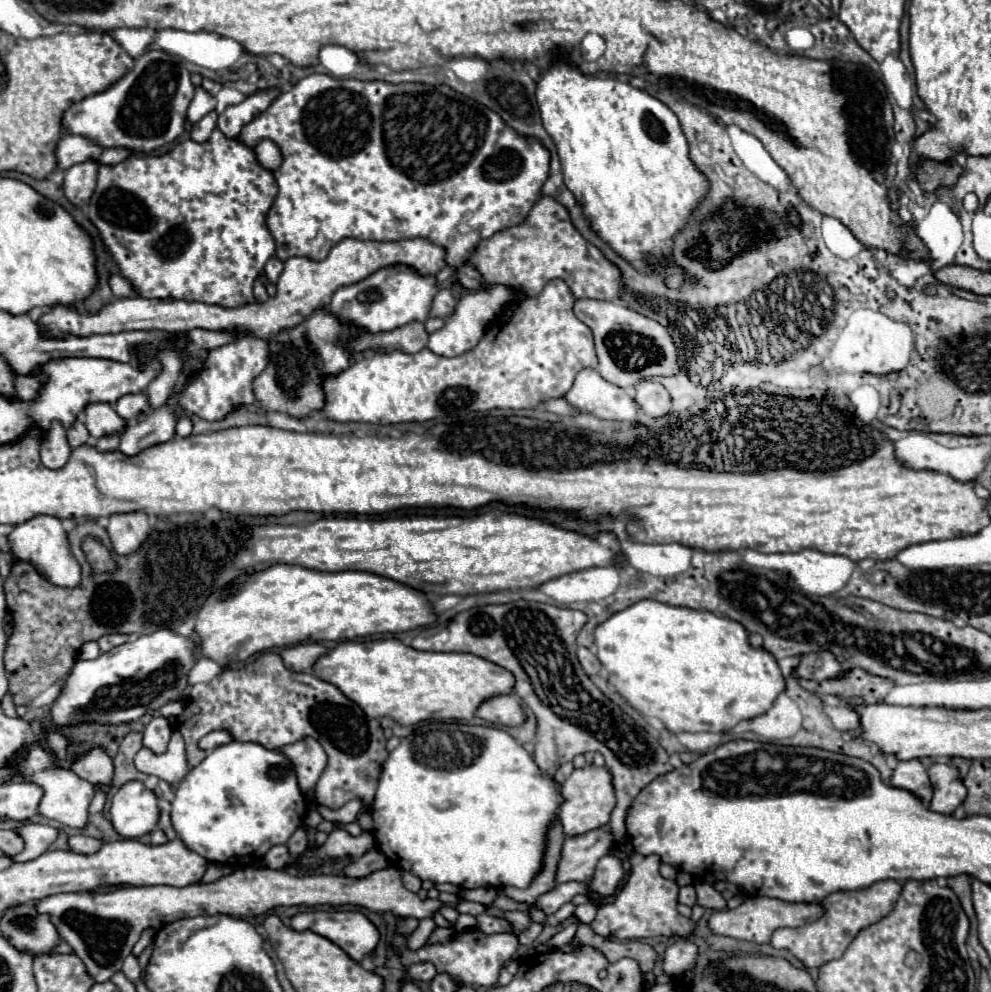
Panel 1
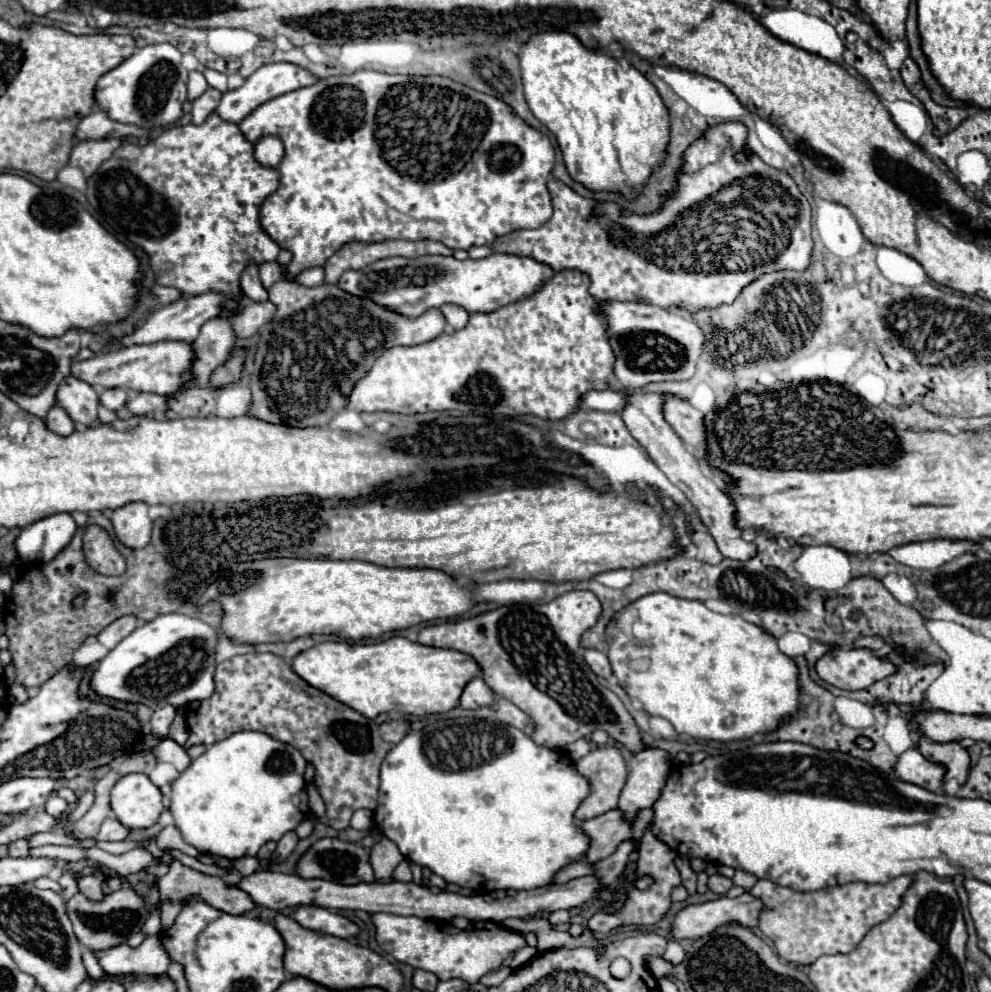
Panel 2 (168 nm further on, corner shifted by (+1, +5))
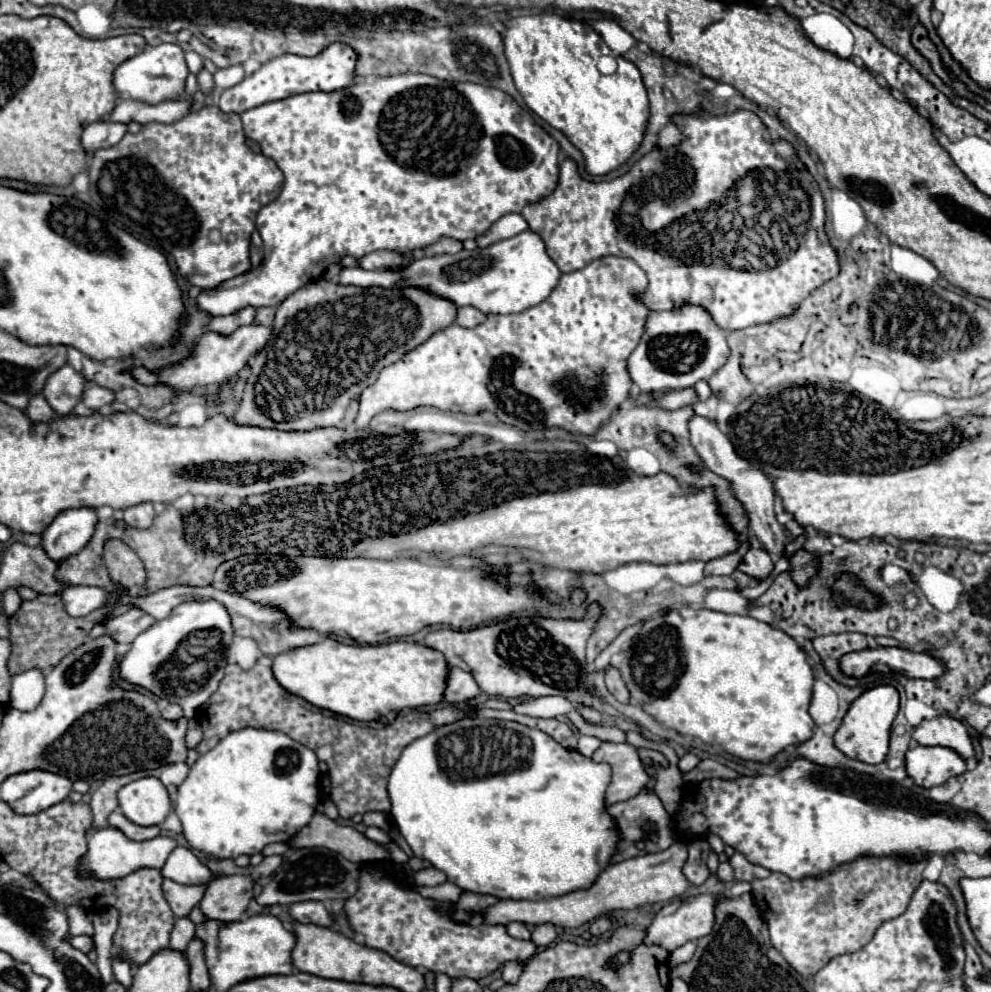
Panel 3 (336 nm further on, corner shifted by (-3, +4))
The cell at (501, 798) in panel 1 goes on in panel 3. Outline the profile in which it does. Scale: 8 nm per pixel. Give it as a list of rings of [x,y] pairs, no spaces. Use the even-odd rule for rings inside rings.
[[[463,718],[453,724],[435,728],[423,738],[417,738],[411,742],[401,758],[397,760],[391,776],[389,776],[389,798],[391,798],[391,814],[395,818],[397,828],[405,836],[407,844],[411,846],[413,854],[421,860],[431,862],[435,868],[447,874],[447,880],[457,884],[463,890],[477,892],[477,894],[491,894],[499,900],[543,900],[553,896],[563,896],[581,888],[589,888],[593,880],[599,876],[599,872],[611,862],[611,856],[617,850],[619,844],[619,832],[617,822],[613,816],[609,816],[605,806],[605,788],[611,778],[609,764],[593,762],[591,758],[585,758],[577,750],[563,748],[557,744],[549,734],[529,728],[517,722],[505,722],[505,720],[485,720],[485,718]]]

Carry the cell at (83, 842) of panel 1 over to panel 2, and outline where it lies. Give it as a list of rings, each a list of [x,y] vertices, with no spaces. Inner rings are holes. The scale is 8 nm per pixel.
[[[105,819],[101,825],[101,831],[97,835],[97,841],[121,841],[127,837],[127,827],[123,827],[117,819]]]

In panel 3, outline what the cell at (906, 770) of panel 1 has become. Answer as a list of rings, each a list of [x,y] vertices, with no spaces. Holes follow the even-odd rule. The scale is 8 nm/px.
[[[915,746],[907,752],[907,774],[921,788],[941,786],[949,778],[963,774],[967,768],[967,760],[957,756],[951,748]]]

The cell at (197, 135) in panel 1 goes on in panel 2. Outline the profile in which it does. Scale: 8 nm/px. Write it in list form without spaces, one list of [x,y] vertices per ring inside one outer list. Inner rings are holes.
[[[207,89],[199,99],[193,101],[193,123],[203,123],[221,101],[221,93],[217,89]]]

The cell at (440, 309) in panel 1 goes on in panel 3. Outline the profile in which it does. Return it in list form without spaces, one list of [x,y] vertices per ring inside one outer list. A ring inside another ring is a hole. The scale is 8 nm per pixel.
[[[463,306],[463,308],[457,310],[457,320],[455,320],[455,322],[457,322],[459,326],[473,328],[473,326],[481,324],[485,318],[487,318],[487,316],[485,316],[481,310],[477,310],[477,308],[473,308],[473,306]]]

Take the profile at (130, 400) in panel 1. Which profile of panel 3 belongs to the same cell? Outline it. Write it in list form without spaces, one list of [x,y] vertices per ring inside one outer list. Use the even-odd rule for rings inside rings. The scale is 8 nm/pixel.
[[[91,386],[89,390],[83,392],[83,404],[91,410],[99,410],[101,406],[107,406],[115,400],[115,392],[101,388],[101,386]]]

